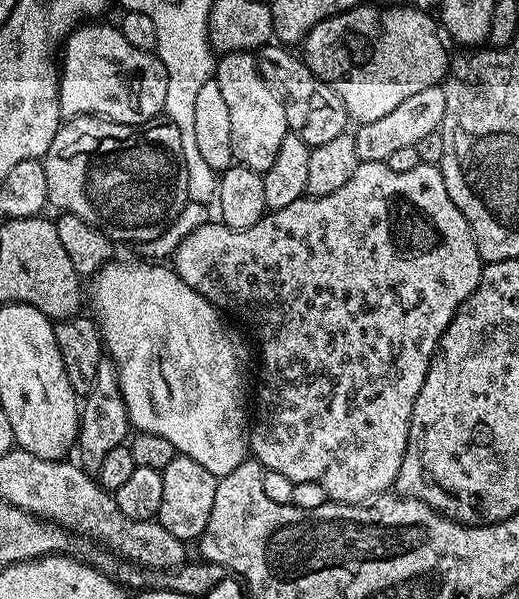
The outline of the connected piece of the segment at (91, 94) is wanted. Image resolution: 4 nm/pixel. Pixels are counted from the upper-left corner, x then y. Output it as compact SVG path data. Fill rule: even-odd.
M100 24L81 27L73 31L66 40L66 47L62 52L63 74L60 78L61 115L70 119L77 114L94 114L127 126L143 126L159 119L164 114L164 104L158 104L158 98L164 98L164 94L156 92L156 82L164 80L164 70L150 70L150 56L153 51L134 48L115 25L96 25Z

